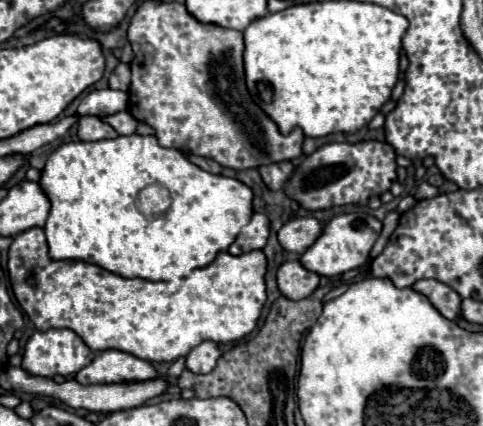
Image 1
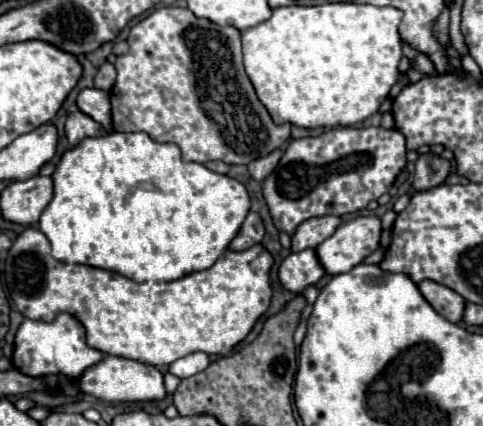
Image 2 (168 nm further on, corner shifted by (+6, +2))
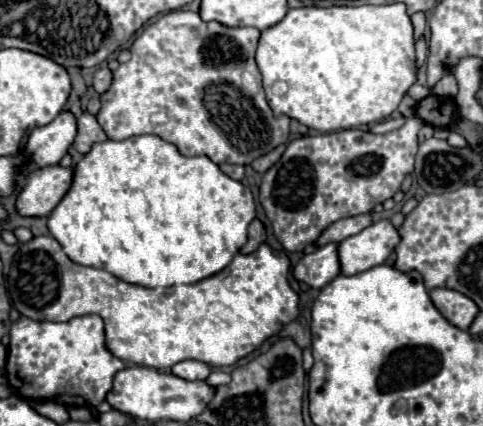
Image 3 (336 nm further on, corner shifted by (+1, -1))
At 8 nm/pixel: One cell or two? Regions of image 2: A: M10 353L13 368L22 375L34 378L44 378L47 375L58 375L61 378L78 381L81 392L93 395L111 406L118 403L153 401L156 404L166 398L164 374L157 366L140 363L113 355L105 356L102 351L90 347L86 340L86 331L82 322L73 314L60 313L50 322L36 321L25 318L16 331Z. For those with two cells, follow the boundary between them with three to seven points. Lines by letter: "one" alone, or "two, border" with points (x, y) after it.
A: two, border (104, 355), (99, 361), (90, 366), (78, 380)

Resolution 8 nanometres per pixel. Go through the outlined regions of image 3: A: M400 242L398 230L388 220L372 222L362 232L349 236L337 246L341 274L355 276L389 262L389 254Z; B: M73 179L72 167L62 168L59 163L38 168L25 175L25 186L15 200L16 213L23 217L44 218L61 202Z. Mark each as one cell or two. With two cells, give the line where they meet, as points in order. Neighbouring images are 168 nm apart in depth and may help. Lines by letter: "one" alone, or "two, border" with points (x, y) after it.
A: one
B: one

